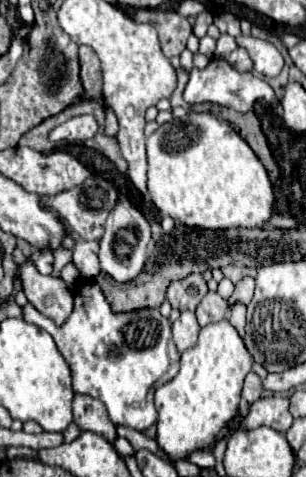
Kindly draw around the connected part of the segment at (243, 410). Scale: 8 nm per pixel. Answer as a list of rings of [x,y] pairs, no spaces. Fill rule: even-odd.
[[[250,371],[248,377],[244,379],[244,387],[242,387],[242,401],[240,401],[240,417],[244,417],[248,413],[248,405],[256,399],[260,399],[264,393],[262,389],[262,379]]]

